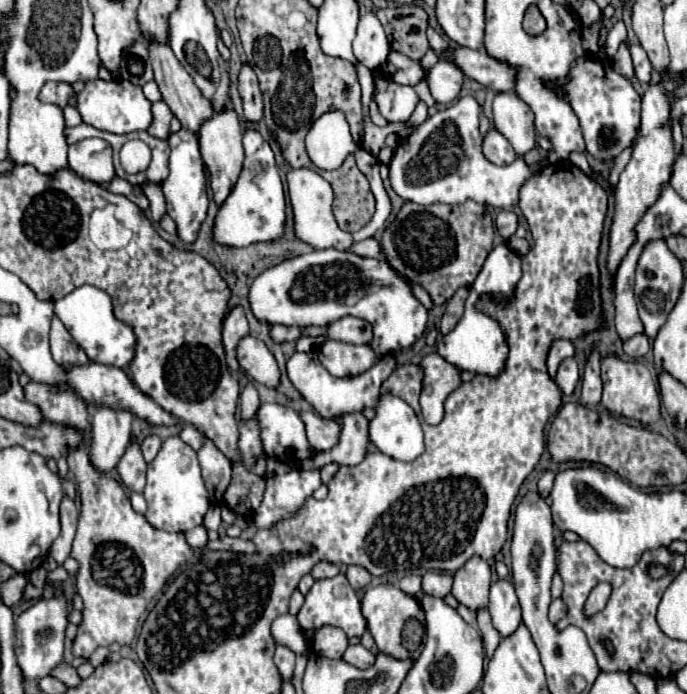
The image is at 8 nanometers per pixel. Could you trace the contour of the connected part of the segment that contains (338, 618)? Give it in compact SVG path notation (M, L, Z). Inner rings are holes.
M337 575L331 579L321 579L315 581L315 585L309 589L309 593L305 595L305 603L297 613L297 621L303 629L321 629L323 625L333 625L333 627L341 627L347 637L361 637L363 631L367 629L367 621L361 615L361 603L357 593L353 591L353 587L349 585L349 581L345 579L345 575ZM335 587L341 587L341 591L337 593Z

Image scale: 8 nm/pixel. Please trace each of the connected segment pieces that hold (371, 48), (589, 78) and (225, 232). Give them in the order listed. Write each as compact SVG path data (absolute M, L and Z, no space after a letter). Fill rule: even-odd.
M367 11L359 19L357 37L353 41L353 53L357 61L363 63L367 69L377 69L387 61L389 41L377 15L371 11Z
M581 57L571 67L571 81L565 87L567 101L579 117L587 151L601 159L615 159L635 137L641 121L641 97L629 83L611 69L607 61L597 61L591 57Z
M249 129L243 135L245 161L243 171L233 185L229 197L219 205L213 223L213 241L229 247L247 247L257 241L273 241L283 235L285 225L285 195L279 171L275 167L275 157L271 147L263 141L259 131Z

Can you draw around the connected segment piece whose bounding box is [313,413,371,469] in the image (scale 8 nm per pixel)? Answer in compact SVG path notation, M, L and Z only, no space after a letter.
M349 413L343 417L343 431L337 447L329 453L317 453L313 463L317 469L333 461L339 465L357 465L365 459L369 443L369 421L363 413Z

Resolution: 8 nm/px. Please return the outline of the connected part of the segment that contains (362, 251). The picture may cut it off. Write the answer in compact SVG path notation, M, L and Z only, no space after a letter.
M369 237L369 239L361 241L361 243L355 243L349 251L357 253L361 257L375 257L375 259L383 259L385 257L383 249L379 245L379 239L375 239L375 237Z

